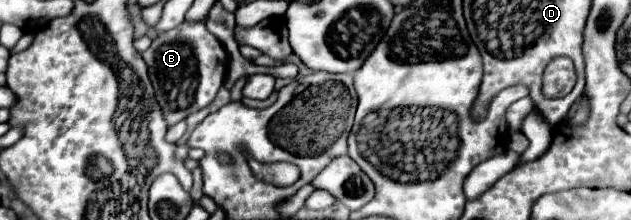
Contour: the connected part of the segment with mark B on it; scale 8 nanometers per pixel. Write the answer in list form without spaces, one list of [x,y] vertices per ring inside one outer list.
[[[183,22],[179,24],[179,28],[159,34],[149,46],[149,50],[143,52],[155,96],[159,100],[159,106],[163,108],[163,114],[167,116],[169,126],[211,104],[225,80],[227,52],[223,50],[225,48],[221,46],[221,42],[205,28],[205,22]]]

